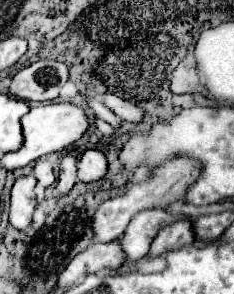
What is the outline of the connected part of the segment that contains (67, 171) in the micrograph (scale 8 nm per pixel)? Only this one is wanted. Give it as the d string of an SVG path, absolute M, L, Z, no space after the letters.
M65 156L61 162L61 174L57 180L57 192L59 194L69 194L69 190L73 188L73 184L77 182L77 168L75 168L75 158L73 156Z

